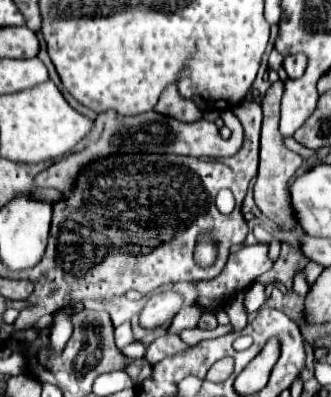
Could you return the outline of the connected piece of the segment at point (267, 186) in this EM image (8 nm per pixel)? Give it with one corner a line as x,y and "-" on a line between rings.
278,80
274,82
268,90
266,96
262,98
262,112
264,112
264,122
262,122
262,138
260,138
260,166
258,166
258,176
254,184
254,200
258,208
264,212
264,216
272,218
278,226
282,228
292,228
298,226
294,210
290,208
290,194
288,194
288,182
296,174
296,170
302,166
302,158
296,152
290,152
282,144
282,136
278,132
278,120
280,120
280,98
282,98
284,84

